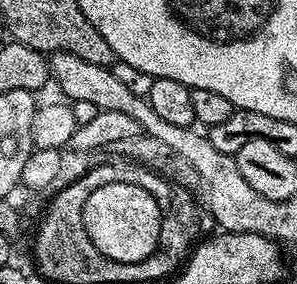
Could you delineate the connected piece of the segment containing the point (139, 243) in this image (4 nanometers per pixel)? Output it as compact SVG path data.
M109 183L105 187L99 187L97 191L91 192L91 197L87 199L83 206L83 227L87 231L87 235L91 239L91 243L95 243L95 247L99 247L101 253L107 255L107 259L112 261L142 261L147 253L152 253L155 248L155 238L161 230L163 214L161 214L162 206L154 202L153 197L145 189L137 189L131 183Z

